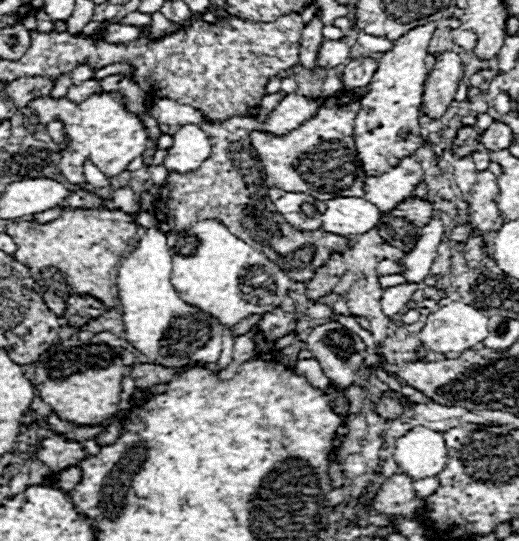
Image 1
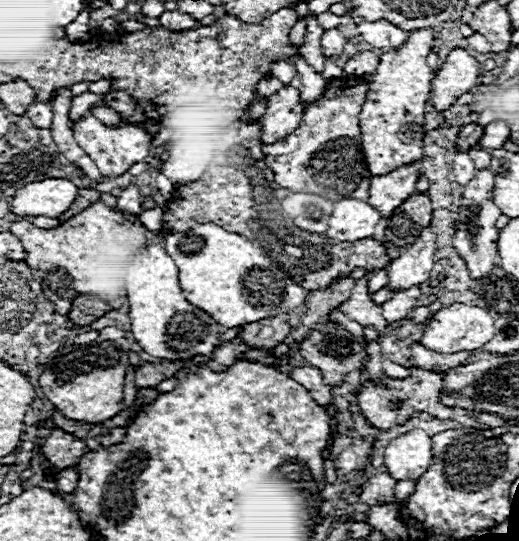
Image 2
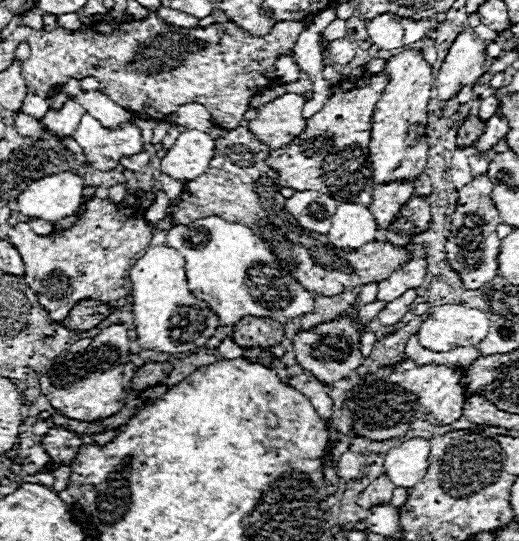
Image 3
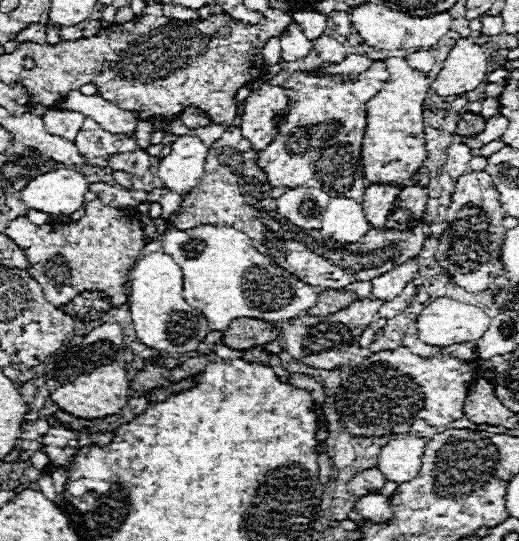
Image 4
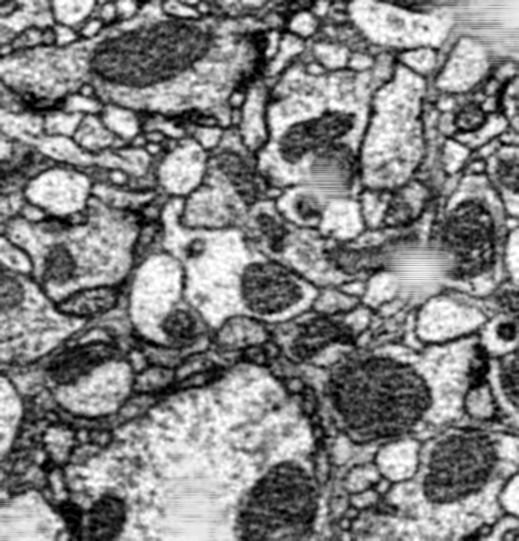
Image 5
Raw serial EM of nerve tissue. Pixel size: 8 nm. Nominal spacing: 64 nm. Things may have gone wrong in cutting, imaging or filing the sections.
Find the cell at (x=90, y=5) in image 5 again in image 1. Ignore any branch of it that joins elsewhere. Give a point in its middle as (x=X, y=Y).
(x=60, y=4)

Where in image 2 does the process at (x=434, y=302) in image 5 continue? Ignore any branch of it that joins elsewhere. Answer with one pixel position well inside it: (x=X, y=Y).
(x=455, y=328)

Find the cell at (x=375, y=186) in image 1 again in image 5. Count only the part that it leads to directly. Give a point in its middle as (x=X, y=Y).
(x=375, y=205)

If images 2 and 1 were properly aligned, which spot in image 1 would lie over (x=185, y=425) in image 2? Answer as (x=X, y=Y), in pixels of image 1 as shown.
(x=178, y=427)

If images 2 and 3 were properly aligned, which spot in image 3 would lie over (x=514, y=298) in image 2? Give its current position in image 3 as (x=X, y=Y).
(x=512, y=301)

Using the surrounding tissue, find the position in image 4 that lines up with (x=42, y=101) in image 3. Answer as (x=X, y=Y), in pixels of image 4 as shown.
(x=46, y=108)

